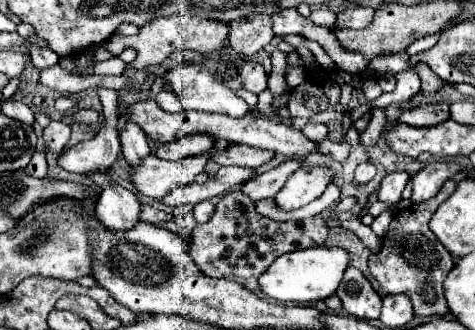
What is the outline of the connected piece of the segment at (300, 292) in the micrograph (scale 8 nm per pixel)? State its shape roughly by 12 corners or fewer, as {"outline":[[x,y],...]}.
{"outline":[[310,248],[280,256],[260,290],[282,304],[336,294],[350,252]]}

